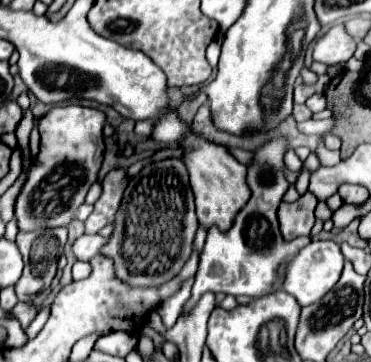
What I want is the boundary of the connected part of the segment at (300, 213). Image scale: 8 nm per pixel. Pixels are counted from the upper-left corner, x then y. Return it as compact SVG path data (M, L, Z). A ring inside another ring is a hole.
M308 191L294 203L280 203L278 209L278 221L280 221L280 233L284 241L292 241L300 235L310 235L310 229L314 227L314 209L318 199Z

